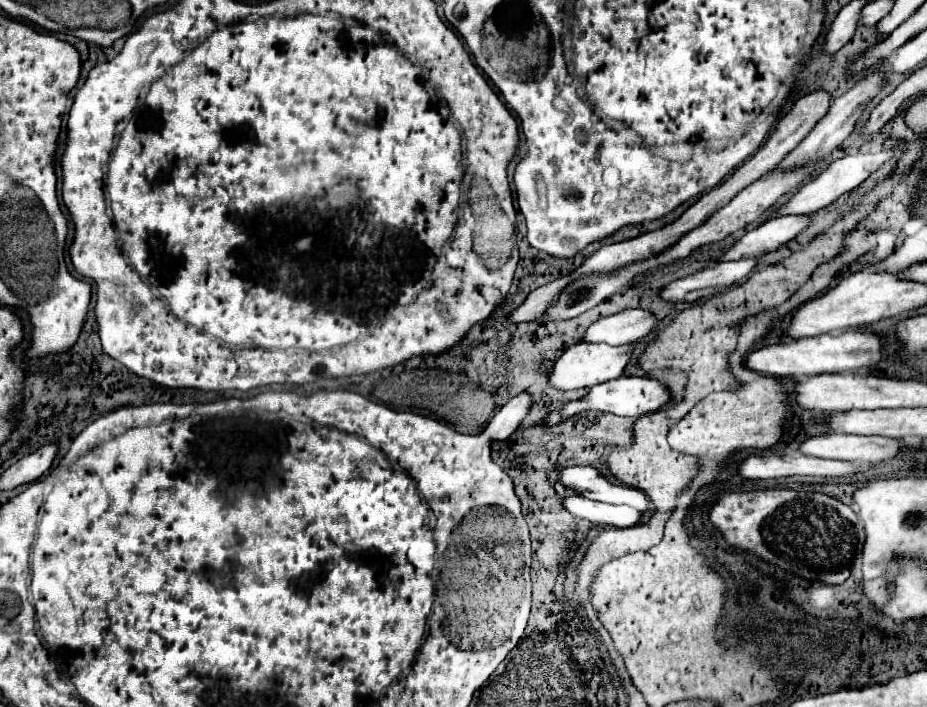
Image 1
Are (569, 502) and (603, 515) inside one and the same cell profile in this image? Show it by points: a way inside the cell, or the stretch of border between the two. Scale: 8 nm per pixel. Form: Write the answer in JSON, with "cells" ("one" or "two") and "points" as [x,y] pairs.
{"cells":"one","points":[[586,509]]}

